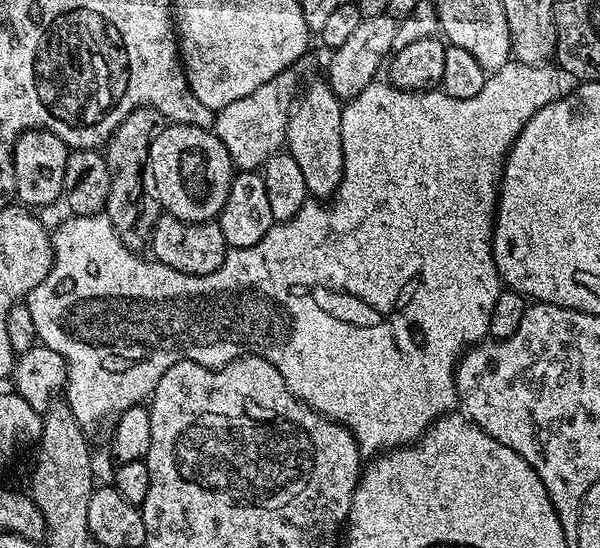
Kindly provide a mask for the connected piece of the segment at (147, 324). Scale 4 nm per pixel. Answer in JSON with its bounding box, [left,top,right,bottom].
[28,60,564,456]

